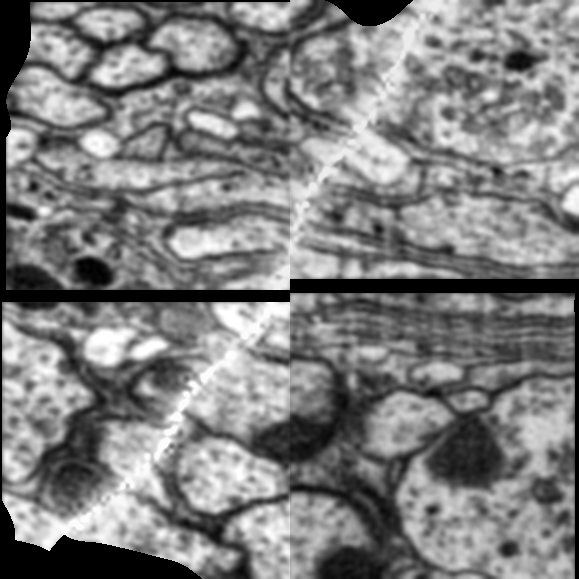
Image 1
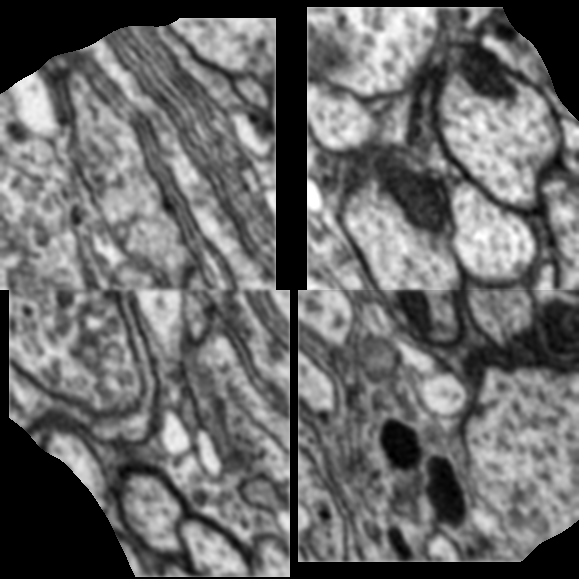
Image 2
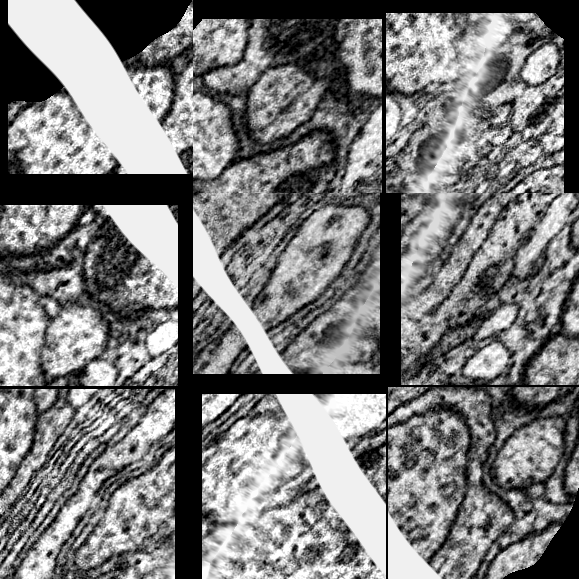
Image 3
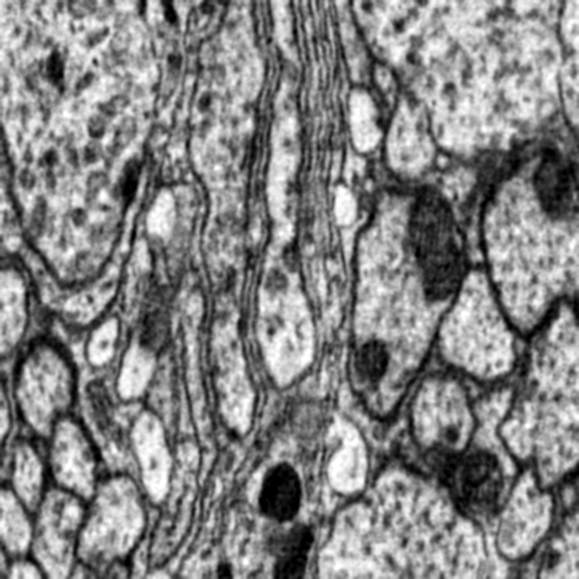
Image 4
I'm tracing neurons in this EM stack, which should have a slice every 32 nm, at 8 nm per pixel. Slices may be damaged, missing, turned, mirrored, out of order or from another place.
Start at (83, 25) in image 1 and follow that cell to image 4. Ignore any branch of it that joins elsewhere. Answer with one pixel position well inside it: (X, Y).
(28, 481)

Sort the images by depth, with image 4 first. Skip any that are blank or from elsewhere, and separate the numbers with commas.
4, 3, 2, 1

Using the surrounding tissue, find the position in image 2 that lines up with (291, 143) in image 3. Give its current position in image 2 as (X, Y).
(455, 303)

